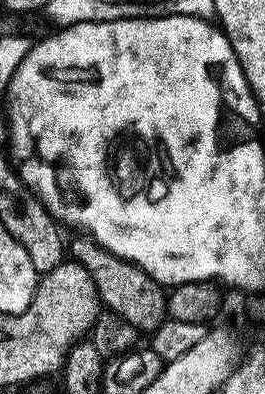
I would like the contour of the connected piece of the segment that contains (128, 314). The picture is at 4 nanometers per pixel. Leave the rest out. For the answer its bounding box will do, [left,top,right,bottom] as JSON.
[68,236,168,332]

